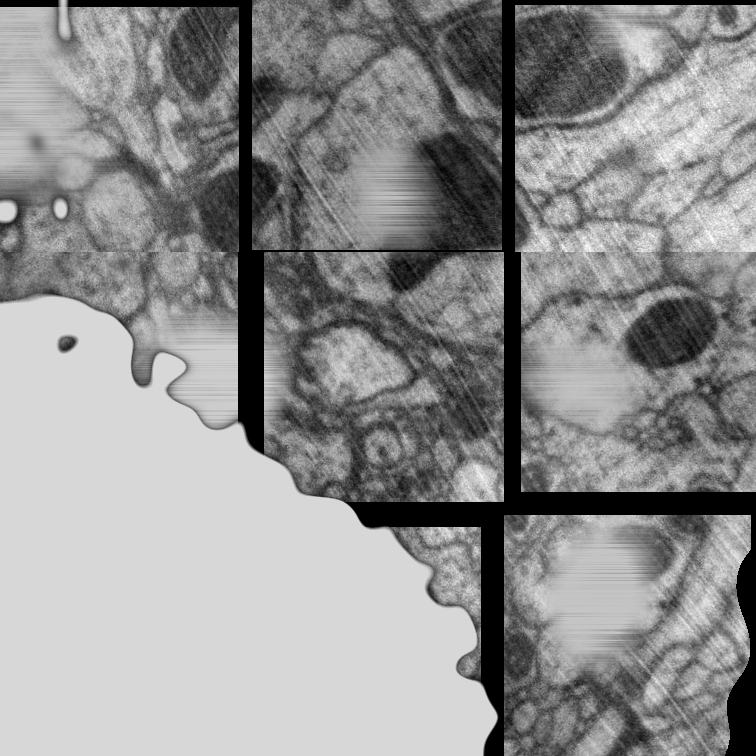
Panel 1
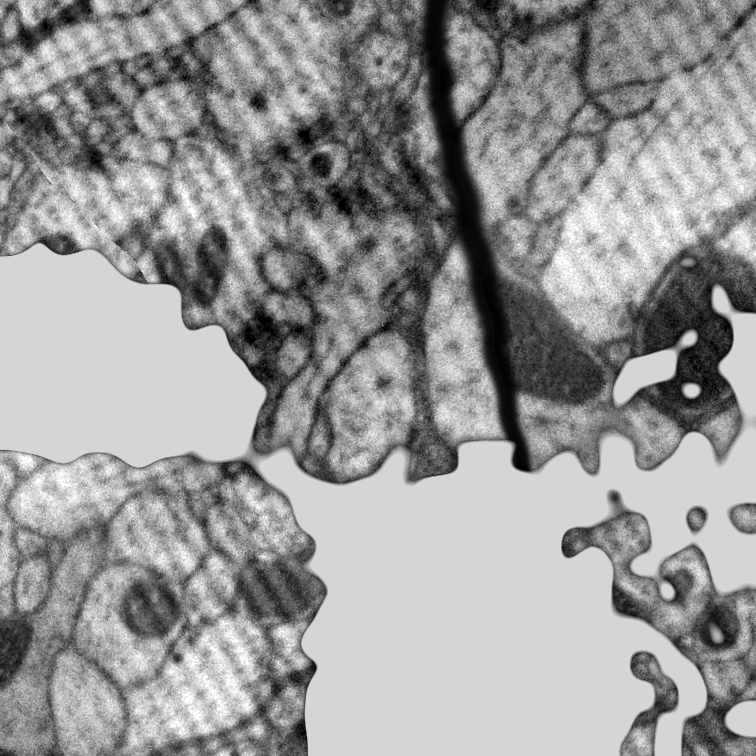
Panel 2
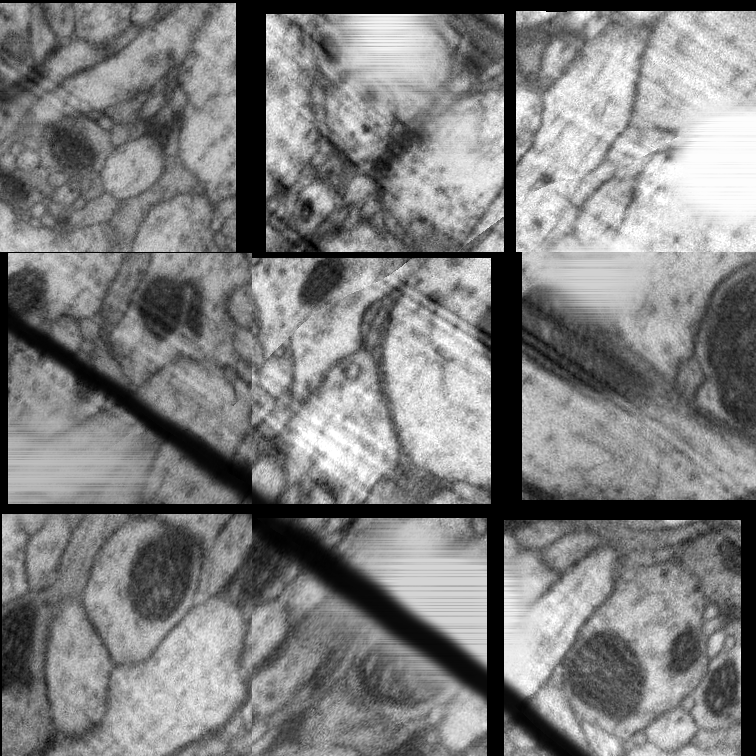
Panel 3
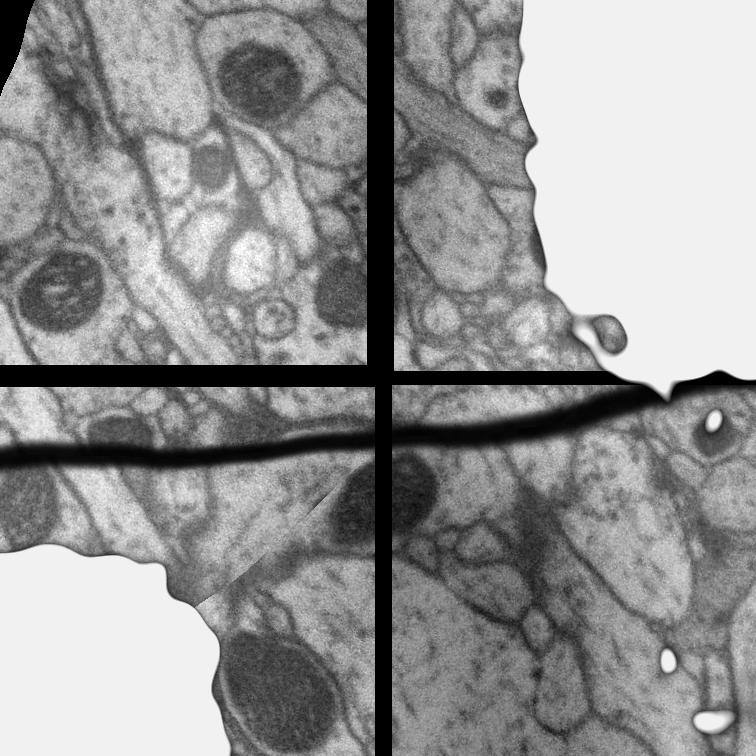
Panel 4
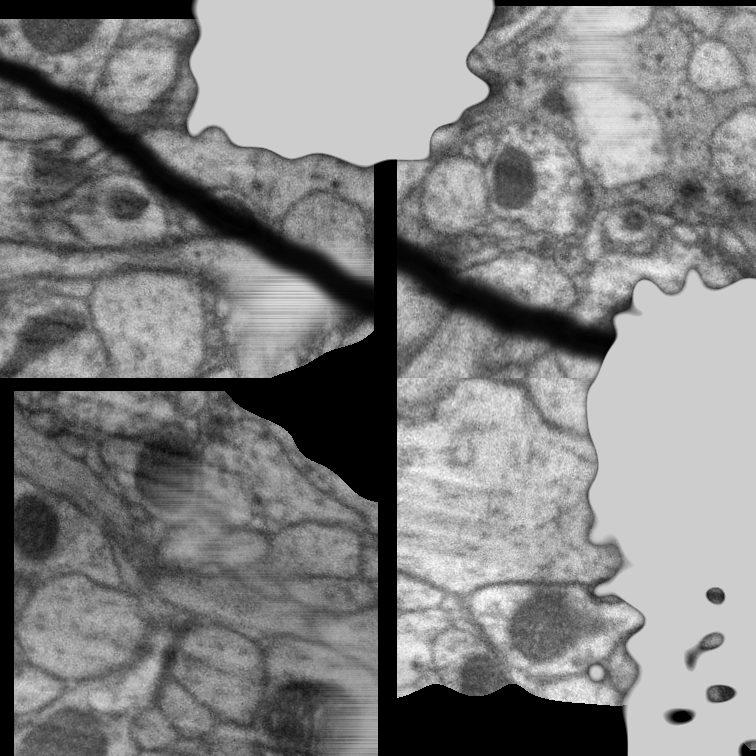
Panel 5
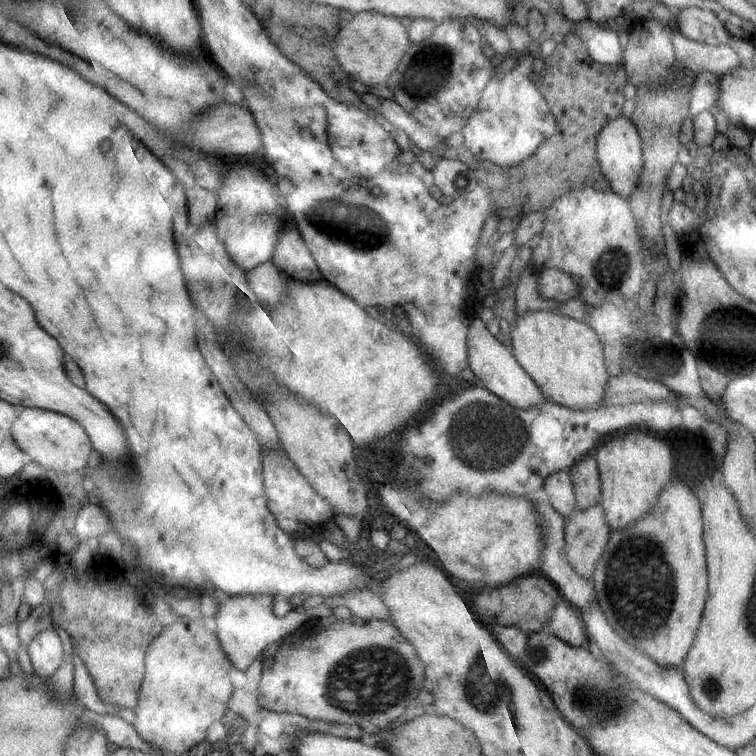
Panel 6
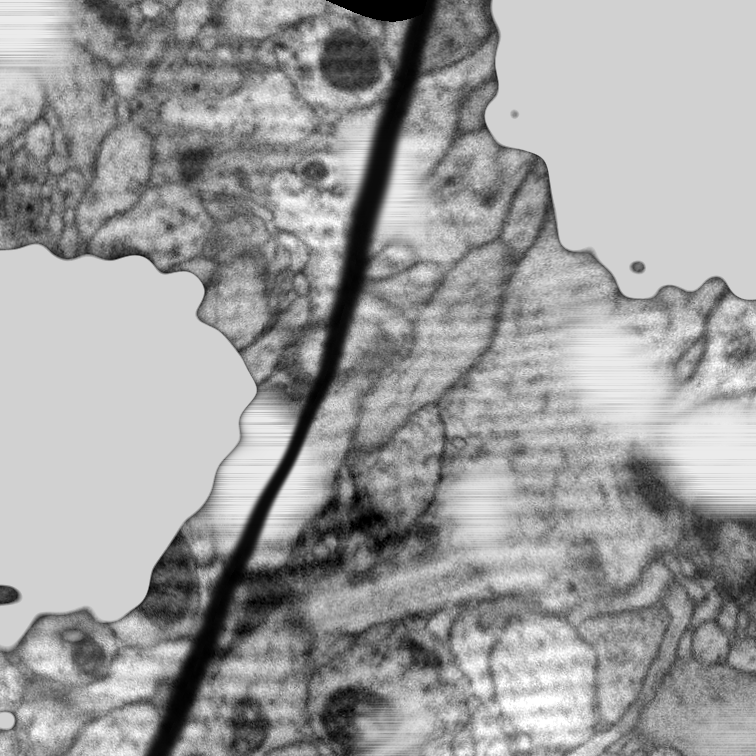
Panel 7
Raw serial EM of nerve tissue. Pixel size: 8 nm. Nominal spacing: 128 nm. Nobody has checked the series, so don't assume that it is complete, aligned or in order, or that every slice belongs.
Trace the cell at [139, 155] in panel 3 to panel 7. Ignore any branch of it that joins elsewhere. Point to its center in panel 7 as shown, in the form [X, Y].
[123, 168]

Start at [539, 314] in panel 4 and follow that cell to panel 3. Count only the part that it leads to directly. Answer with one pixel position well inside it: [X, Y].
[247, 307]

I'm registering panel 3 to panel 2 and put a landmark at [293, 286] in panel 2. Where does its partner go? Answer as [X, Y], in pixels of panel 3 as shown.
[257, 335]

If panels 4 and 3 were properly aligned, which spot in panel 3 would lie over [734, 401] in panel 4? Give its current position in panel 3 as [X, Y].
[324, 76]

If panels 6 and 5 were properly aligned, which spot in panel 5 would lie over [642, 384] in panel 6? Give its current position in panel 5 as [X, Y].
[143, 574]

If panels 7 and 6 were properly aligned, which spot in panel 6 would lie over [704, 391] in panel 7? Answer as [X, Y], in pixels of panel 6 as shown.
[52, 397]

